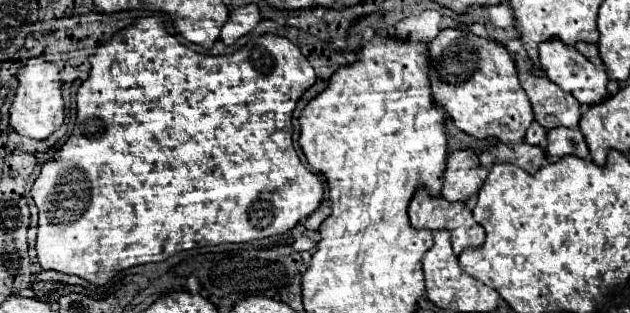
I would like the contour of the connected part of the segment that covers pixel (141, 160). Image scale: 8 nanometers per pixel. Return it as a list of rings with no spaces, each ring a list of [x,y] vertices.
[[[144,17],[138,19],[128,29],[114,35],[106,45],[96,47],[94,55],[90,55],[90,79],[84,81],[78,89],[78,117],[76,127],[68,141],[62,145],[58,159],[50,159],[40,177],[34,181],[32,199],[40,211],[38,217],[38,241],[36,253],[40,267],[44,271],[60,271],[66,275],[78,275],[90,281],[96,287],[106,285],[116,273],[130,269],[134,265],[146,265],[164,261],[174,253],[188,251],[194,247],[220,245],[220,243],[244,243],[274,235],[288,233],[294,225],[312,215],[322,201],[322,183],[318,175],[310,173],[298,159],[296,149],[292,145],[292,113],[296,109],[302,93],[316,83],[316,73],[308,59],[300,53],[300,49],[278,35],[262,35],[252,39],[246,47],[232,55],[212,56],[198,55],[192,49],[180,45],[168,31],[160,17]]]

